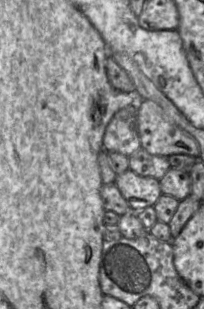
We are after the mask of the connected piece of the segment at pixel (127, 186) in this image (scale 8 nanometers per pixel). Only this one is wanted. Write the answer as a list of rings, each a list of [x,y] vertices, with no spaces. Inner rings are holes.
[[[131,169],[117,175],[114,184],[130,206],[131,212],[154,206],[162,195],[160,180],[141,176]]]

